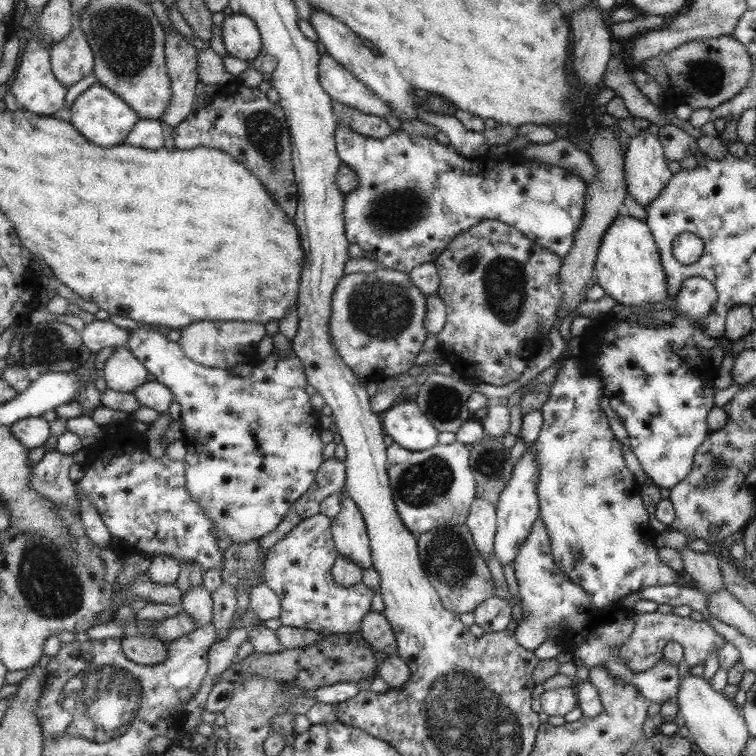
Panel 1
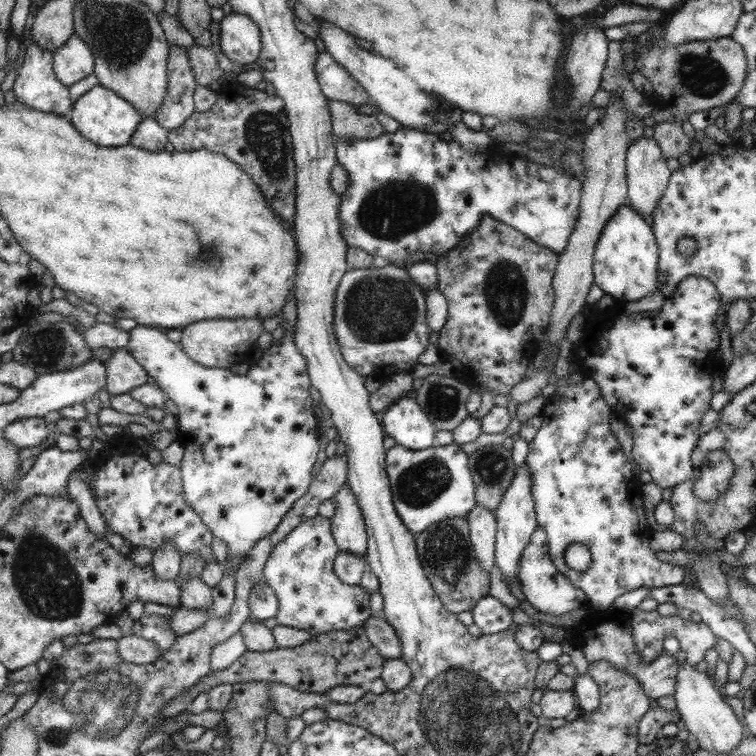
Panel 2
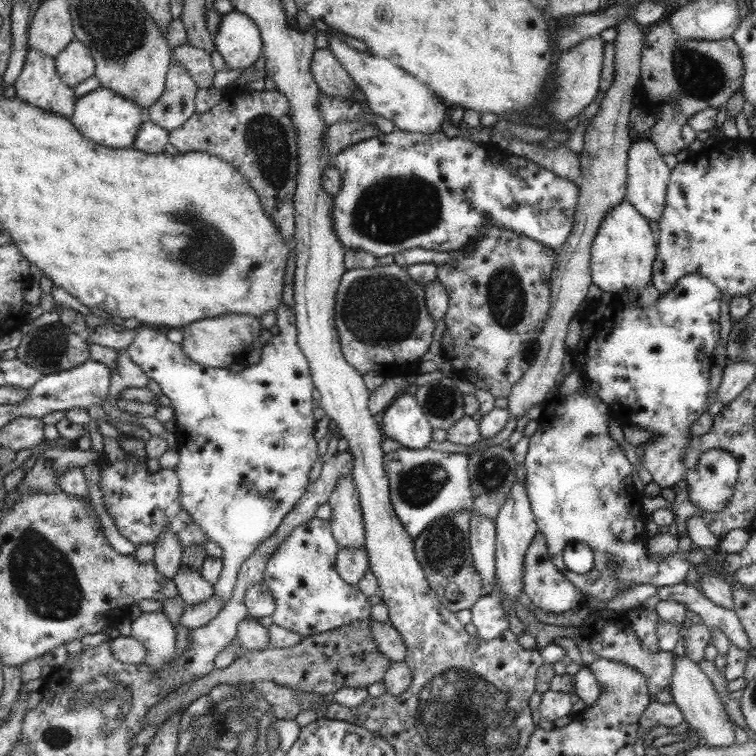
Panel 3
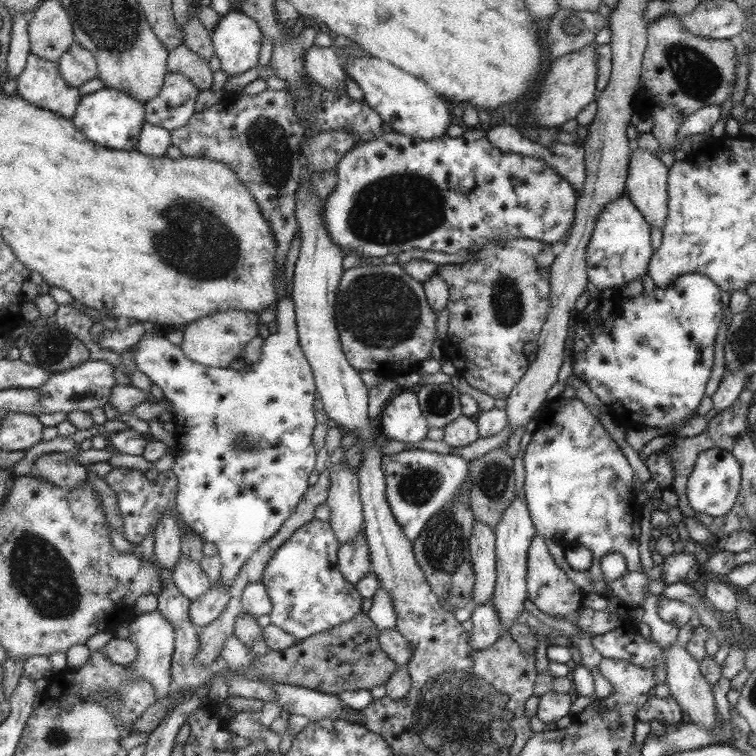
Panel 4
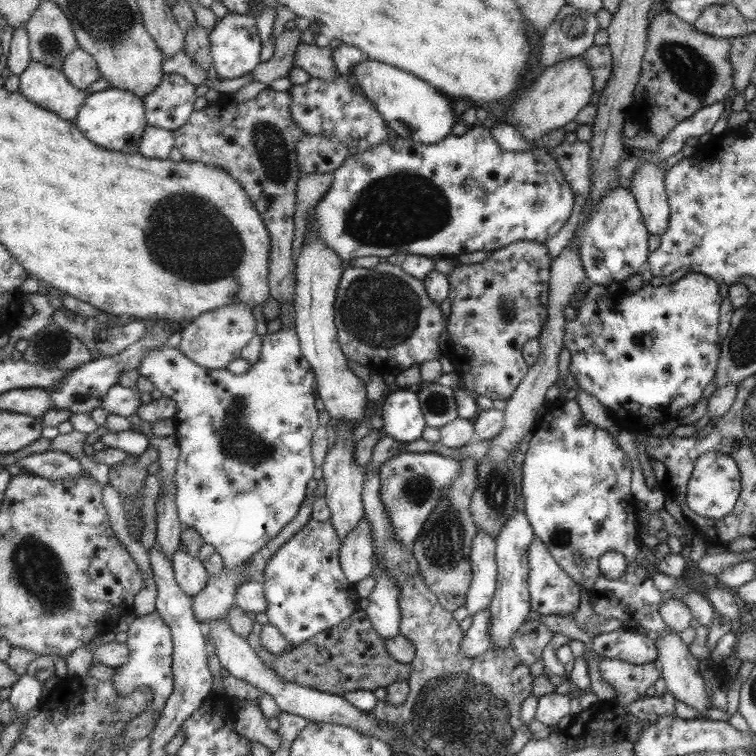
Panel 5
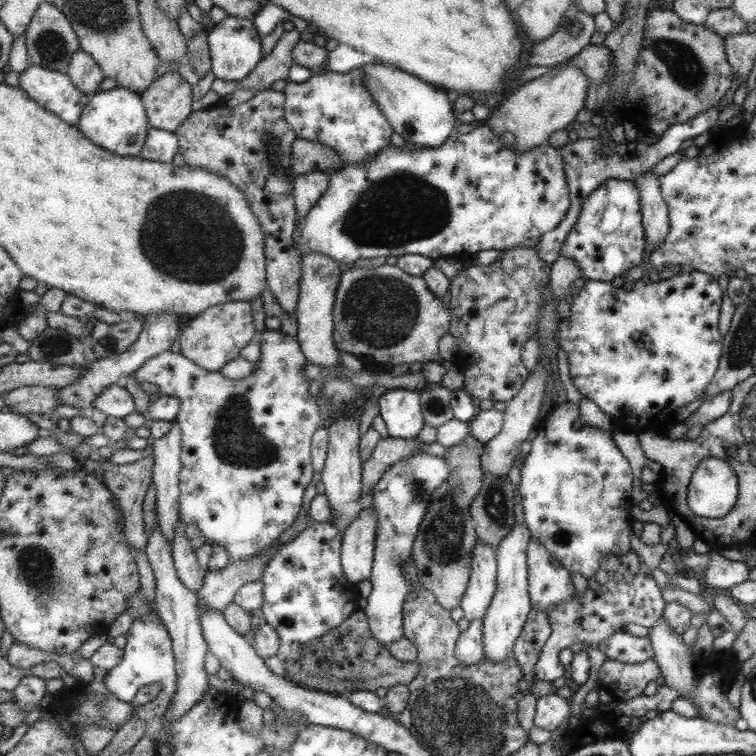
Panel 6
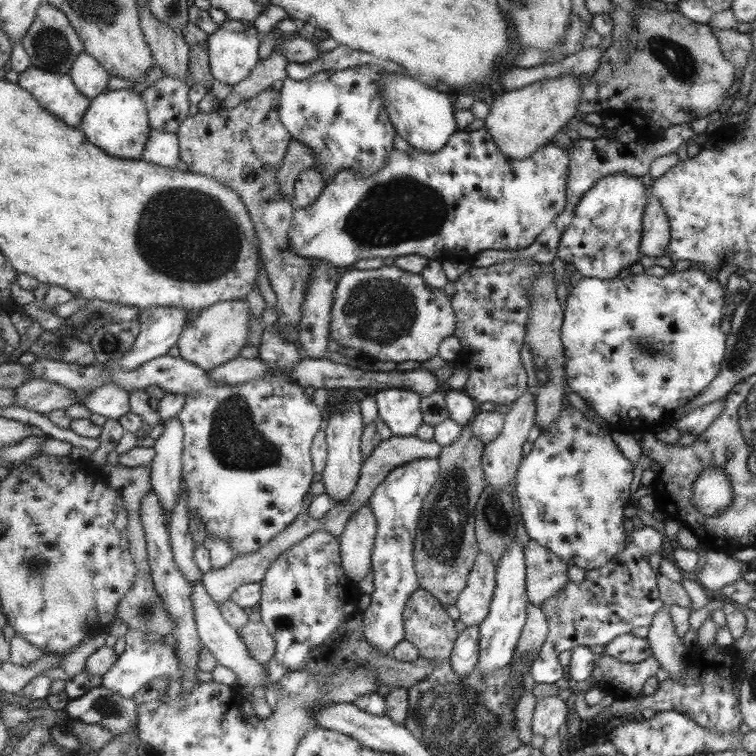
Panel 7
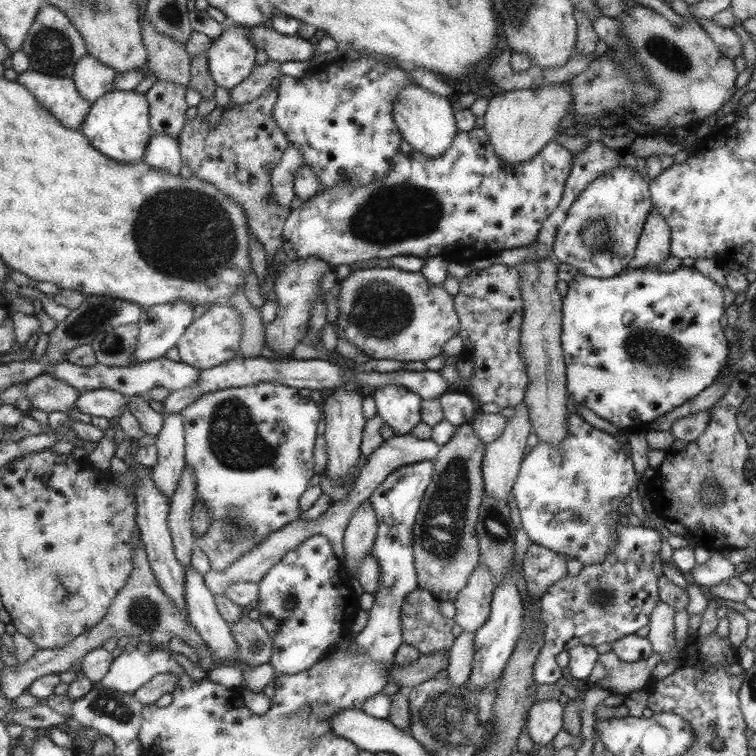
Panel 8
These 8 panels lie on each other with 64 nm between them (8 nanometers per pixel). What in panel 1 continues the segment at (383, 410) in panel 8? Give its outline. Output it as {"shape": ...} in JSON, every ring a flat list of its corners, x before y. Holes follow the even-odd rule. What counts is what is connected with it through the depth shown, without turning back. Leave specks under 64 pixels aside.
{"shape":[[399,400,381,415,387,436,400,448,420,452,438,443,438,430,413,400]]}

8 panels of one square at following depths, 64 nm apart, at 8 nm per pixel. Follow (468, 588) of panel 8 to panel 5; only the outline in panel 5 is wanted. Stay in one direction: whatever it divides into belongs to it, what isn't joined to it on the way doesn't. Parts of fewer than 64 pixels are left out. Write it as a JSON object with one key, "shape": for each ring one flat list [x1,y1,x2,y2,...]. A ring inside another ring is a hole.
{"shape":[[477,528,471,543,471,580,466,592,465,608,467,616,488,608,497,584,497,557,494,555,495,543,483,530]]}

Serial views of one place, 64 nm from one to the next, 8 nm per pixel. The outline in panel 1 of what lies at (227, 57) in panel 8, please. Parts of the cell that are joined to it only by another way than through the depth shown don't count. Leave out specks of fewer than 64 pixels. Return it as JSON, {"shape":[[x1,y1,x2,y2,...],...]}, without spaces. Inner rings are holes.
{"shape":[[231,13,224,17,221,30,227,55,250,62,261,54,261,34,250,17]]}

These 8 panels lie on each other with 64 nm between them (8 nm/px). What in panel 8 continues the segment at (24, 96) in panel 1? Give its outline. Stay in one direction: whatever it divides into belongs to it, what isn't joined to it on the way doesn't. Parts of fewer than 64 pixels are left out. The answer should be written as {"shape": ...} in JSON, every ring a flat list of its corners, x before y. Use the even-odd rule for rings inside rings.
{"shape":[[29,69,18,75,17,81,26,85,62,125,80,130,90,112,91,102,78,92,70,77,49,76]]}

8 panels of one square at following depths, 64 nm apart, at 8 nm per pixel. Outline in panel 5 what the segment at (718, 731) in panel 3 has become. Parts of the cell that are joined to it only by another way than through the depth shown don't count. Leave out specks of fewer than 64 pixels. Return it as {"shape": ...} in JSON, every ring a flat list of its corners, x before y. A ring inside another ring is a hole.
{"shape":[[675,632,661,634,654,638,658,649,660,676,663,678,666,690,673,694,676,700,691,706,695,712,701,712,697,719,704,719,707,712,707,695,703,687,703,679,698,673,698,662,690,654,688,645,683,643]]}

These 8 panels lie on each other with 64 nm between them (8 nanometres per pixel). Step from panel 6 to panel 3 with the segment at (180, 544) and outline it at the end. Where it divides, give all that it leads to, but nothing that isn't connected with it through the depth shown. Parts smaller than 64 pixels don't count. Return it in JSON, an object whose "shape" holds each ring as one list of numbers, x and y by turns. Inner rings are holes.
{"shape":[[179,566,179,570,175,572,172,580,175,588,178,589,178,595,185,605,199,604,211,596,213,592,212,584,205,582,201,578,200,572,195,568,183,568]]}

